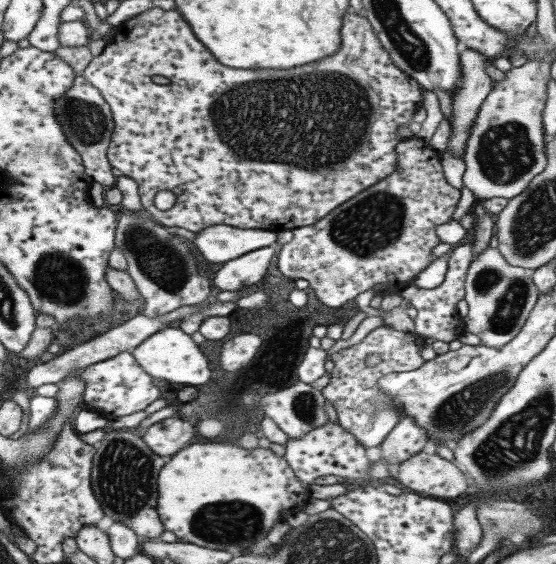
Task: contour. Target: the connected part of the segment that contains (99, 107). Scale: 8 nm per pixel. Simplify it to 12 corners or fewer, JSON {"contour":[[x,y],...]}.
{"contour":[[88,45],[54,52],[74,71],[56,115],[86,176],[115,182],[106,157],[114,122],[86,80]]}

